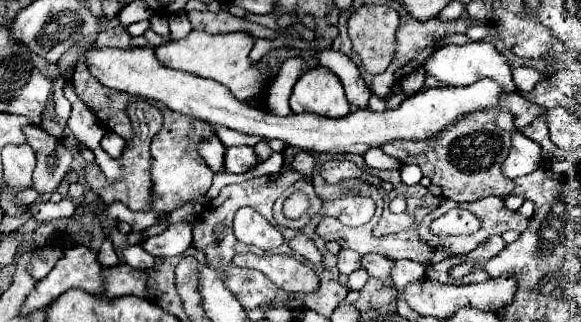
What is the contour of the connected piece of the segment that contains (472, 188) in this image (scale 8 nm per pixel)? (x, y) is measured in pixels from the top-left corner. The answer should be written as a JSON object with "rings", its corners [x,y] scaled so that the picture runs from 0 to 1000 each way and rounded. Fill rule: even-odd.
{"rings":[[[876,292],[859,311],[859,329],[811,348],[776,379],[756,422],[735,435],[676,435],[659,447],[659,472],[683,491],[690,509],[718,509],[728,528],[728,547],[738,547],[749,578],[759,578],[762,609],[783,627],[814,627],[835,609],[873,609],[880,596],[883,559],[862,540],[862,509],[880,460],[880,416],[849,385],[859,342],[880,342],[886,354],[890,410],[916,382],[921,366],[945,354],[924,323],[914,323],[897,292]]]}

